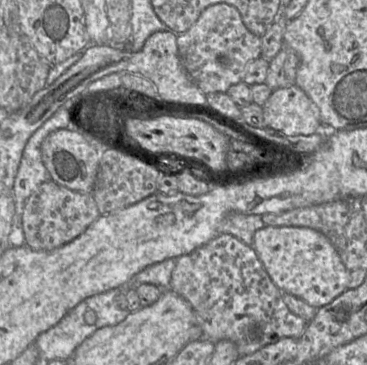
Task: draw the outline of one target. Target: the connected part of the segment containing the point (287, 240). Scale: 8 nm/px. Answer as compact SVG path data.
M265 226L255 232L252 246L282 293L292 294L316 309L331 303L348 289L349 274L336 248L315 229Z

